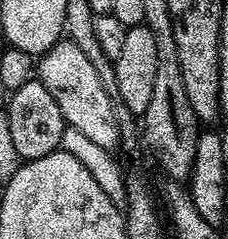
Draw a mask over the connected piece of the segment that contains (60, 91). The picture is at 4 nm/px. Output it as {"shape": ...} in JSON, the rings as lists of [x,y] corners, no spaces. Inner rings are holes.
{"shape":[[[63,39],[48,52],[41,54],[36,65],[36,77],[44,83],[44,87],[48,87],[48,91],[52,91],[52,99],[56,99],[60,106],[60,115],[64,115],[69,128],[80,131],[80,135],[92,139],[92,143],[97,143],[100,147],[117,150],[122,133],[118,130],[118,117],[114,114],[115,98],[108,85],[106,90],[106,85],[102,82],[97,67],[90,62],[89,55],[76,42]]]}

